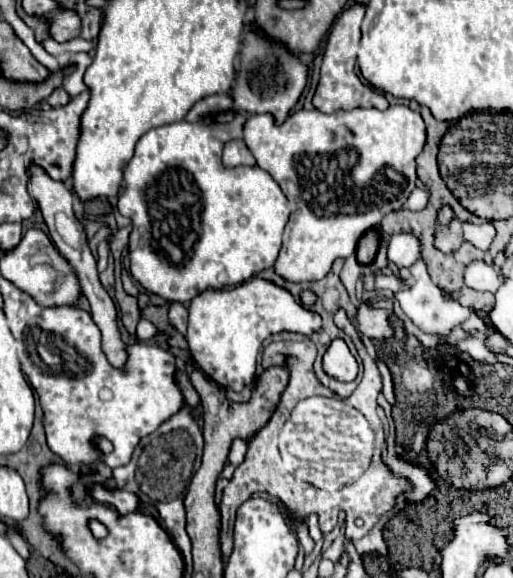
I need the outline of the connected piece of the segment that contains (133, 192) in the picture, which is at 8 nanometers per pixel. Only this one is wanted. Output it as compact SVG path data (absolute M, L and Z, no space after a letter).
M222 112L198 122L172 122L152 128L138 140L136 152L124 170L126 190L118 198L118 210L132 220L130 272L146 292L168 302L190 302L204 290L238 286L274 266L282 230L290 216L288 198L266 170L258 166L224 168L220 160L222 146L228 140L242 138L246 118L240 112Z

